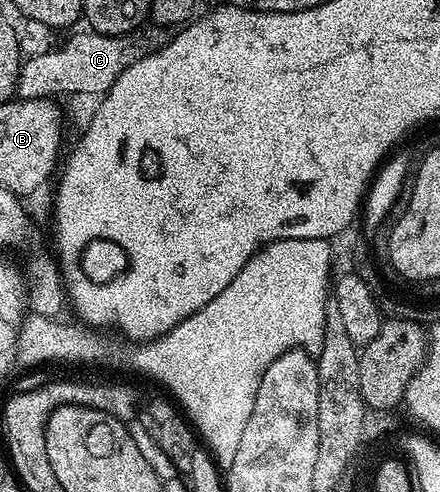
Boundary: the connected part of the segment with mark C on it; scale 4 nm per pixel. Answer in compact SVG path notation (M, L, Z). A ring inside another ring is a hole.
M163 26L150 27L123 36L103 35L92 30L73 35L61 48L41 52L20 65L16 95L22 100L53 98L57 94L104 95L113 82L117 82L117 78L121 78L121 74L133 66L133 62L167 44L168 29Z

